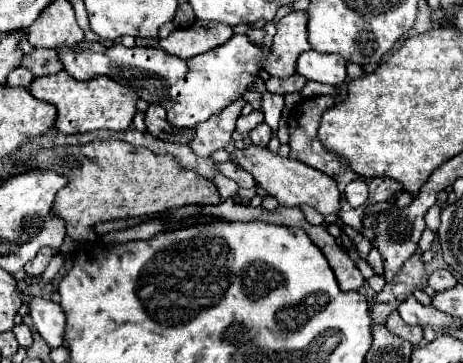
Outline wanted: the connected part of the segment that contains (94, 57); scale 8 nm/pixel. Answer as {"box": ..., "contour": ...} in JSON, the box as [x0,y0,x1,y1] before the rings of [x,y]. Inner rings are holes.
{"box":[54,35,270,129],"contour":[[[232,35],[230,41],[226,41],[224,45],[196,55],[192,59],[178,59],[174,55],[164,53],[162,49],[144,49],[144,47],[124,47],[124,45],[112,45],[112,47],[104,47],[98,41],[86,41],[82,39],[78,45],[74,45],[74,49],[54,49],[58,53],[60,63],[64,65],[64,71],[70,71],[70,75],[74,79],[92,79],[98,75],[106,75],[130,89],[134,89],[138,93],[138,97],[142,97],[148,103],[158,103],[166,109],[168,113],[168,121],[174,129],[186,129],[186,127],[194,127],[200,121],[206,121],[210,115],[220,113],[224,107],[228,107],[232,101],[240,99],[240,95],[246,91],[246,87],[258,77],[260,65],[258,61],[264,59],[270,49],[258,49],[256,45],[252,45],[248,41],[246,35]]]}

